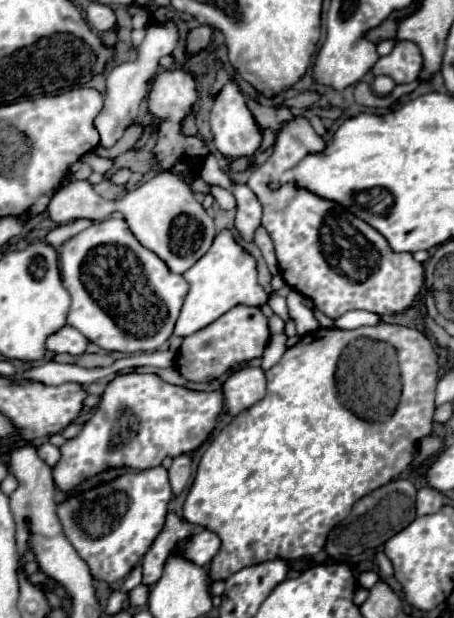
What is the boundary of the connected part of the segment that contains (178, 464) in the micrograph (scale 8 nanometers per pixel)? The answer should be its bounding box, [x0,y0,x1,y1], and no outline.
[169,455,191,495]

